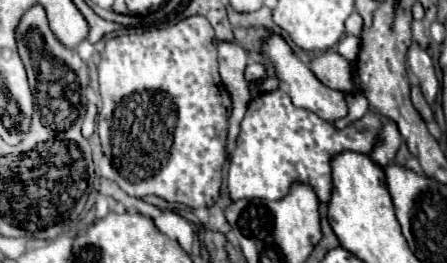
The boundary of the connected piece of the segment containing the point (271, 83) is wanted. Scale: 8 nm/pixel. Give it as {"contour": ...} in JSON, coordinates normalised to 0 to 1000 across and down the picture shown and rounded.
{"contour":[[[609,285],[609,293],[600,293],[600,300],[591,300],[591,308],[573,316],[573,323],[564,323],[559,354],[564,373],[568,373],[579,354],[600,354],[622,338],[622,331],[626,331],[626,300],[617,285]]]}

